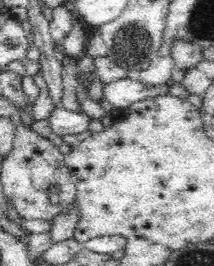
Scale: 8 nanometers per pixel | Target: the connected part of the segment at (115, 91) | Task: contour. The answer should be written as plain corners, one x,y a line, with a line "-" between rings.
133,75
132,77
119,79
112,83
104,83
103,97
106,97
114,108
127,109
129,105
136,103
136,101
144,101
148,97
166,95
169,93
168,89
166,84
159,86
144,84

